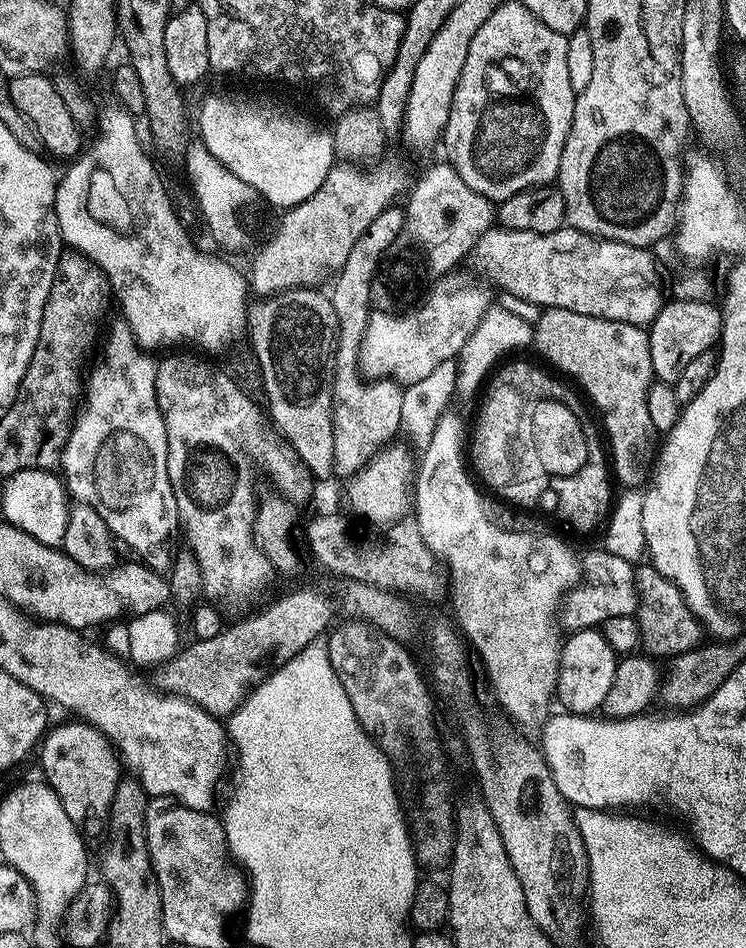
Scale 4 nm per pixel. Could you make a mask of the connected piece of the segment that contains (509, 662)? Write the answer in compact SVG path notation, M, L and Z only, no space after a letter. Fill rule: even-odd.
M449 418L440 419L437 423L437 428L433 432L433 436L430 438L428 448L423 450L420 457L422 458L420 462L418 460L418 467L414 472L414 510L416 506L414 519L418 527L420 527L420 533L428 548L431 549L432 552L435 552L437 557L443 562L447 575L448 572L452 575L452 608L456 611L456 616L454 615L455 623L458 625L463 639L471 645L474 652L474 647L476 647L476 652L480 655L481 662L484 663L484 672L488 675L489 682L492 683L492 692L496 695L497 702L508 712L520 712L527 704L553 703L556 694L556 683L558 682L562 636L556 633L556 628L552 625L552 615L554 615L555 612L557 615L558 607L561 605L565 594L581 579L581 561L578 559L578 556L575 556L556 536L543 536L540 532L507 532L506 529L499 528L499 526L488 517L488 512L484 509L484 500L480 497L481 489L466 467L466 428L464 432L464 424L462 421L449 420Z

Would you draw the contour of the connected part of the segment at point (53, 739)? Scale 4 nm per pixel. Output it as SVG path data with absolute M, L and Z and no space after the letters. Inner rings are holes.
M77 723L60 724L43 737L38 748L40 768L44 771L43 779L54 790L54 794L58 794L76 829L88 838L103 837L108 827L112 799L122 779L122 760L112 741L93 724Z

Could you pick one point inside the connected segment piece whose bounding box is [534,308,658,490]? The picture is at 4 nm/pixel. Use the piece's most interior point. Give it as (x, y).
(611, 359)

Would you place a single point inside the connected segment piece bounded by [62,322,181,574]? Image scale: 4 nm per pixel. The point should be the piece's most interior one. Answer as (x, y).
(116, 460)

